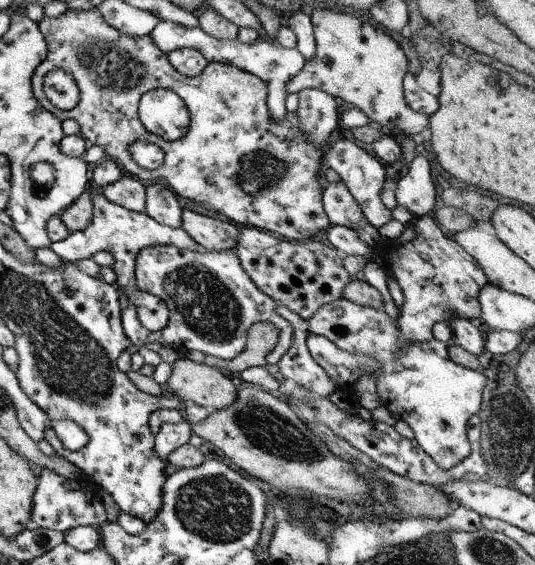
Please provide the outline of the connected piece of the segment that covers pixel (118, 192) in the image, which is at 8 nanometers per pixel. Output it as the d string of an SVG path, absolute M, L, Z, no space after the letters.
M123 174L118 180L112 184L104 185L101 189L104 198L111 203L134 212L144 213L145 187L146 184L136 177Z

